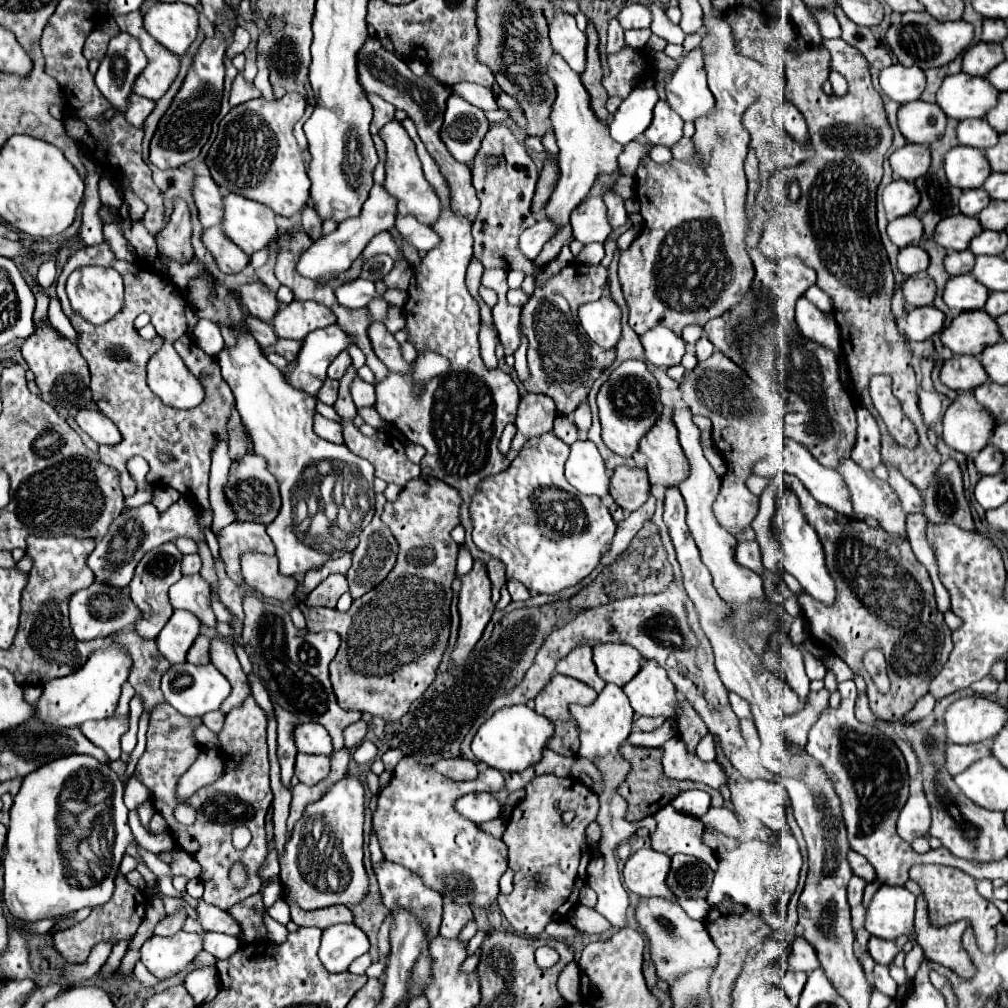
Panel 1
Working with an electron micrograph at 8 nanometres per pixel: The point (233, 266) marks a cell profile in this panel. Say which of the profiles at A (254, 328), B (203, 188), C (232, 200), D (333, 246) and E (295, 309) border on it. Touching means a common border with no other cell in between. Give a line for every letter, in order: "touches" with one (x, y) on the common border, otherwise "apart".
A: apart
B: touches (211, 226)
C: touches (232, 241)
D: apart
E: apart

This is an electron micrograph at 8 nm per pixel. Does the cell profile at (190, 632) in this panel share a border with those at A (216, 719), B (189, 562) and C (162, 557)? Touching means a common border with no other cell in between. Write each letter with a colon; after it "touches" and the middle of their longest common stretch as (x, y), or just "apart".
A: apart
B: apart
C: touches (164, 625)

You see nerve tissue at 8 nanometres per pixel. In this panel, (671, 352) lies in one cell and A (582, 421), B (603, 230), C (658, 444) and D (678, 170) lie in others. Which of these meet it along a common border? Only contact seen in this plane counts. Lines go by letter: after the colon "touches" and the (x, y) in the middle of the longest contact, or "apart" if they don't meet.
A: apart
B: apart
C: apart
D: touches (662, 326)

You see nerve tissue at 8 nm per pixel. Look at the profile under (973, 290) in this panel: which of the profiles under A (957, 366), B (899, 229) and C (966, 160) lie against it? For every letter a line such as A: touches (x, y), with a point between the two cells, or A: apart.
A: apart
B: apart
C: apart

